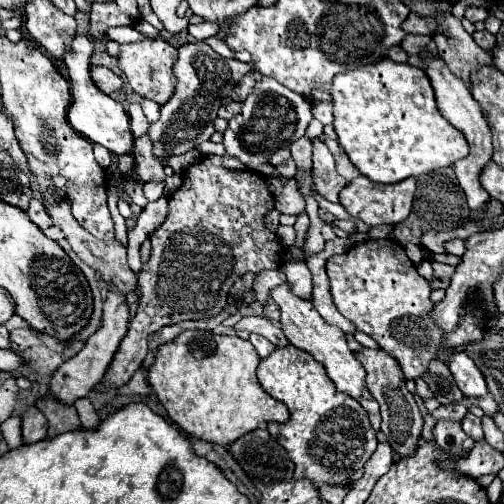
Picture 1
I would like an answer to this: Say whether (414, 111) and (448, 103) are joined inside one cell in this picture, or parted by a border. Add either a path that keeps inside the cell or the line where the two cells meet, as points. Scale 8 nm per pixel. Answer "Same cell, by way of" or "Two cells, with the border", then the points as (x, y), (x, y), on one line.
Two cells, with the border (424, 69), (431, 81), (432, 89), (435, 91), (435, 98), (441, 116), (446, 118), (456, 129), (459, 129), (466, 139)

